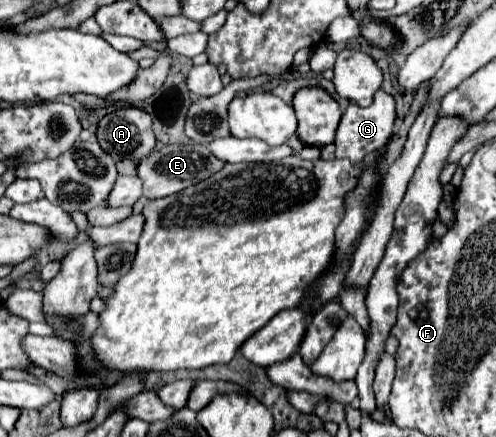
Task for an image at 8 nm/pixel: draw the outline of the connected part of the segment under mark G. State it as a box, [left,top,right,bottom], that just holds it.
[336,89,396,165]

